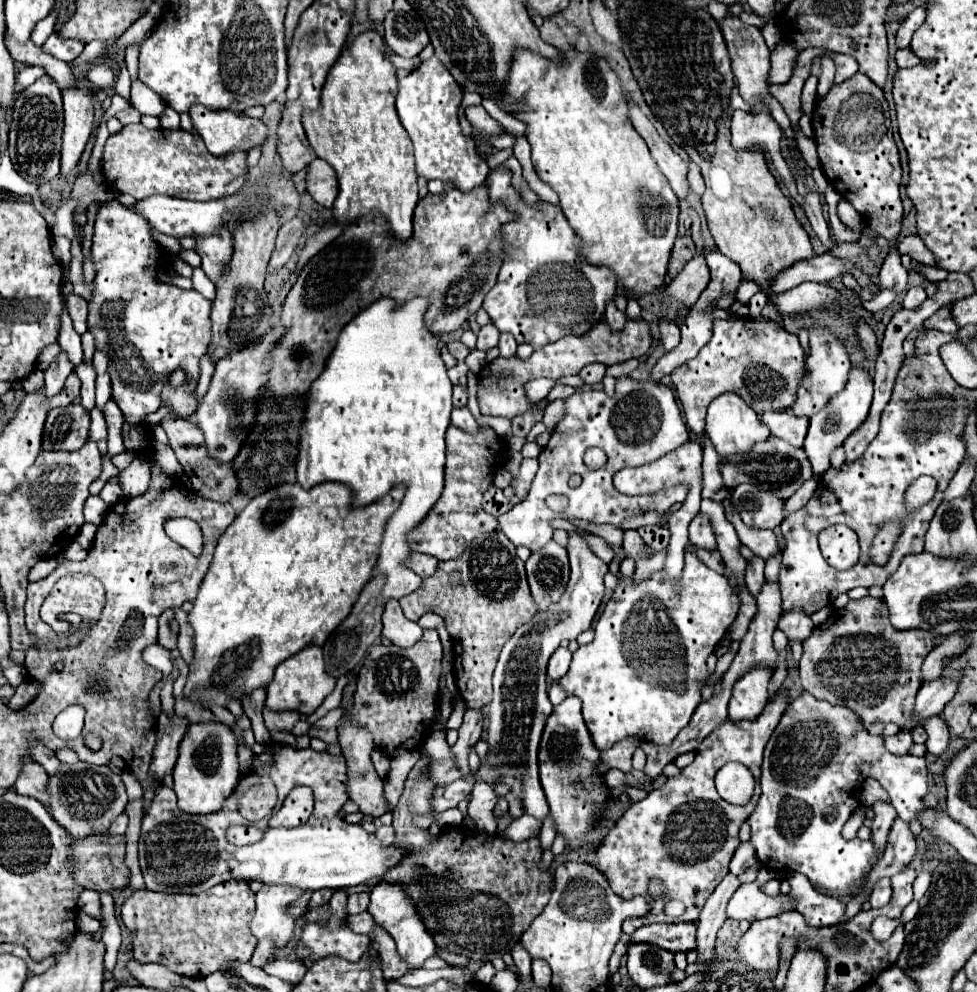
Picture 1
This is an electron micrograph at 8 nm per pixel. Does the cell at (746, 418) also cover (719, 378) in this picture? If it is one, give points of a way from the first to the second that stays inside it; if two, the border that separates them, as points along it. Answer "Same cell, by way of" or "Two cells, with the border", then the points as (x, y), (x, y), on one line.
Two cells, with the border (705, 430), (707, 408), (714, 399), (721, 397), (724, 393), (732, 392), (739, 395), (760, 417)

